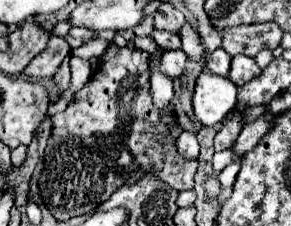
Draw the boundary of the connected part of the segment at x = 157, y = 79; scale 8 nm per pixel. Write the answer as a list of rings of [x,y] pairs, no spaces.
[[[150,58],[150,84],[152,84],[150,90],[156,106],[166,108],[168,104],[172,104],[172,96],[174,96],[172,80],[158,70],[158,60],[154,58]]]

